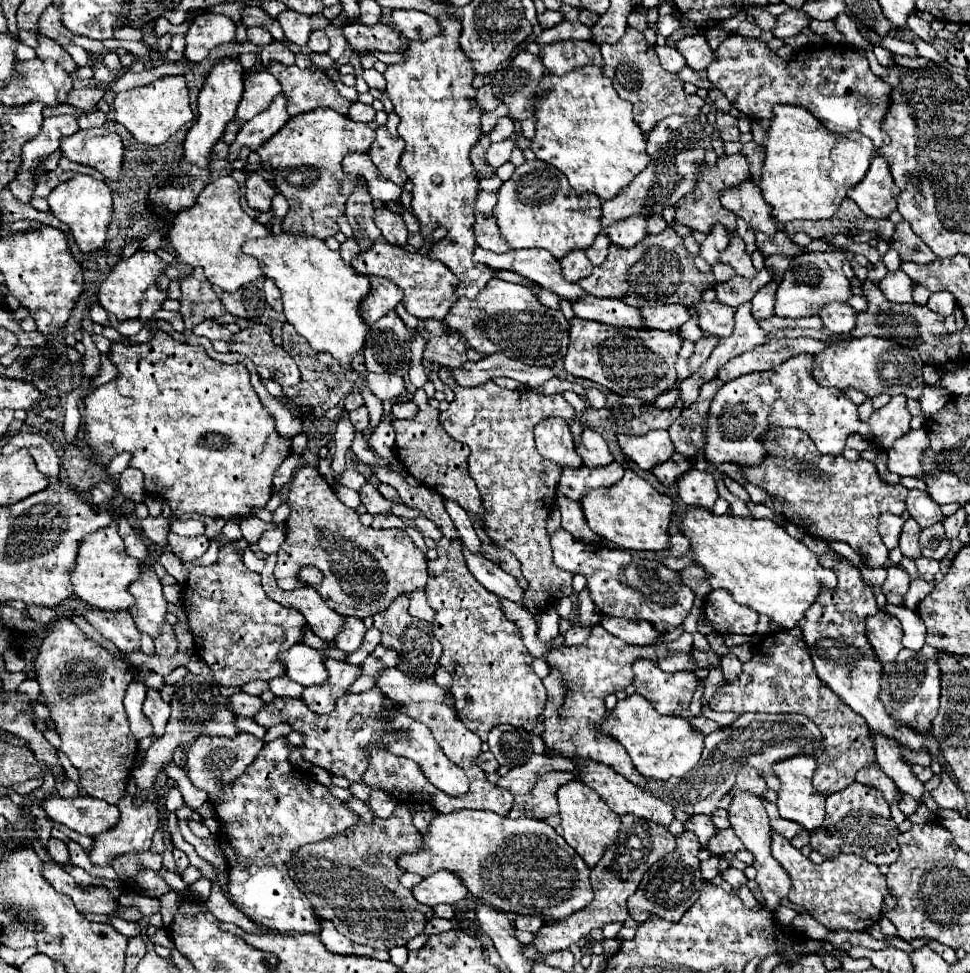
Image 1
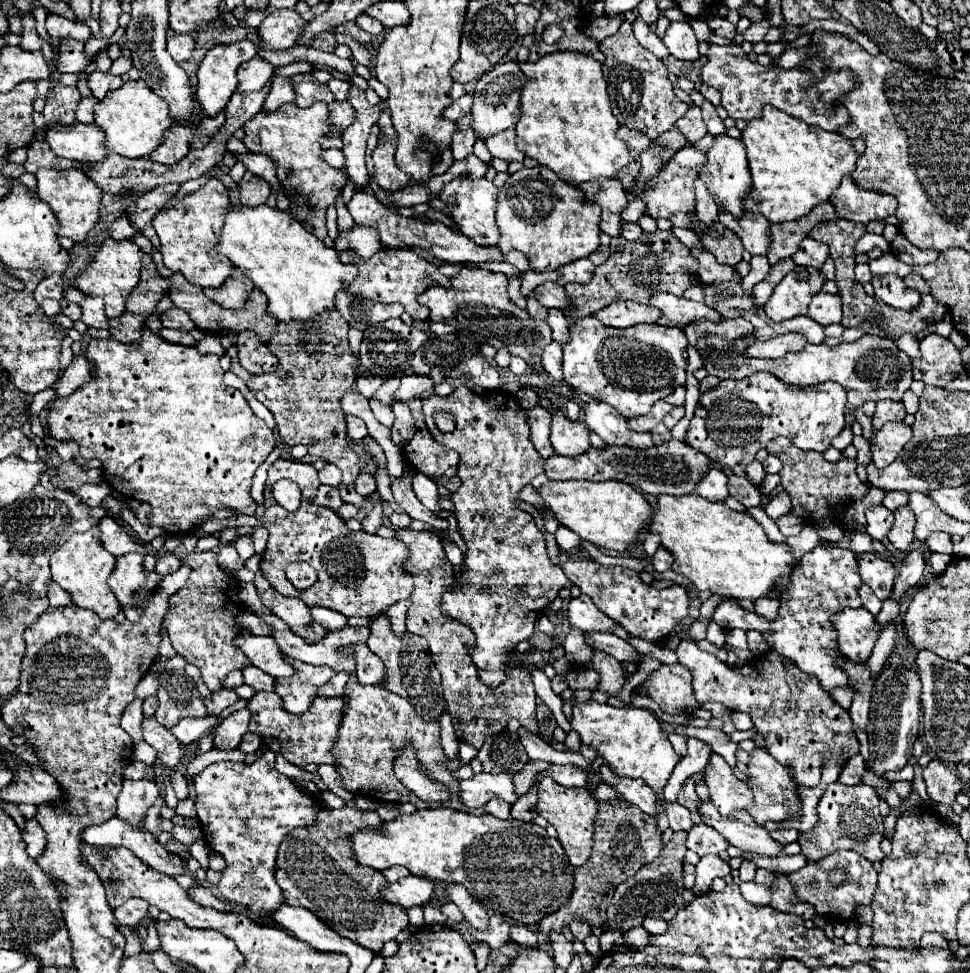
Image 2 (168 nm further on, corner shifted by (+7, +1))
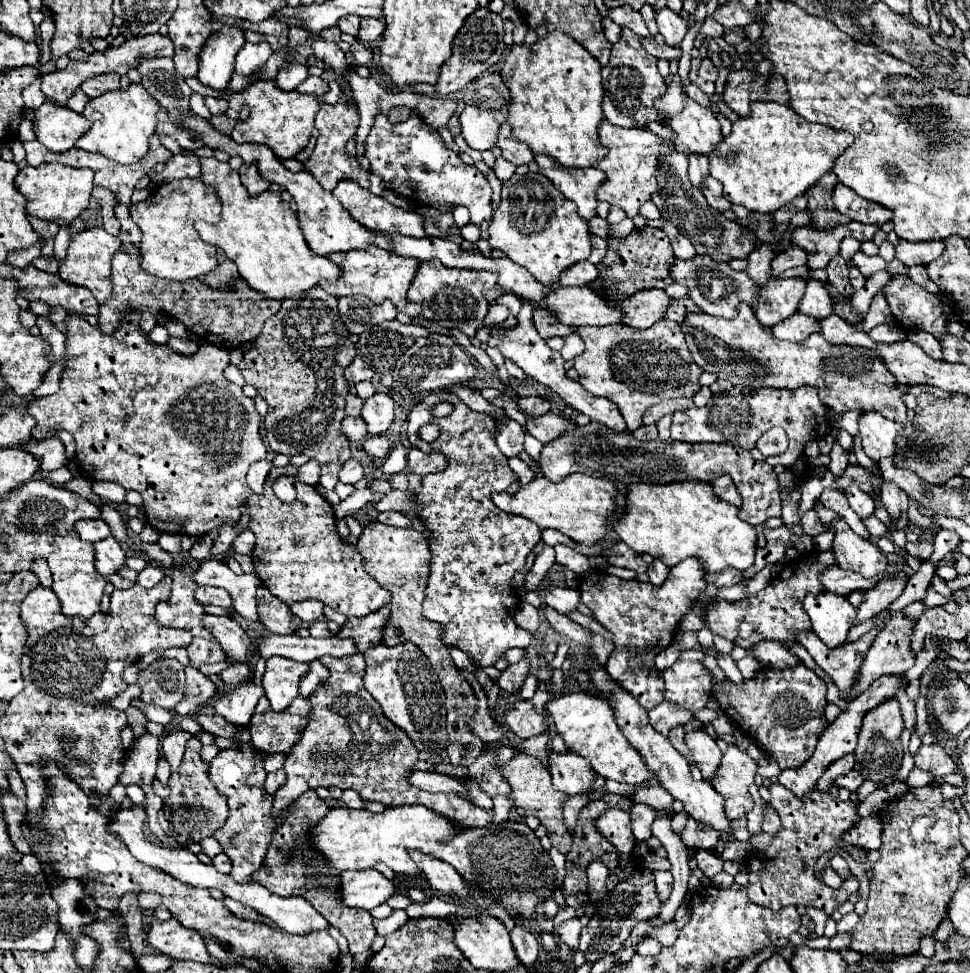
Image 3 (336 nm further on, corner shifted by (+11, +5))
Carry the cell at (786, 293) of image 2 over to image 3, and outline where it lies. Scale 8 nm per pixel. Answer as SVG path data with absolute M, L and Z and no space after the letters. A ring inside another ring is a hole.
M771 278L759 290L757 302L753 304L755 318L769 328L779 324L783 318L795 314L803 290L805 290L805 282L801 278L789 278L789 280Z

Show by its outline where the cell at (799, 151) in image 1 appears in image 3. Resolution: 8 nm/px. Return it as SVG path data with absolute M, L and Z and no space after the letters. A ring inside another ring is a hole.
M755 102L751 116L739 118L733 132L715 146L709 156L709 174L723 182L725 198L747 210L775 212L789 204L795 196L807 192L825 172L833 168L833 160L853 144L853 136L823 124L811 124L785 104Z

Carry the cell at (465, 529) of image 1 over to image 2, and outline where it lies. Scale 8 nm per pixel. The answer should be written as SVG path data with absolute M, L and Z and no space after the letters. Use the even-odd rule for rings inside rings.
M415 472L415 476L413 476L413 492L423 502L425 508L429 508L429 510L441 510L437 484L431 482L425 474Z

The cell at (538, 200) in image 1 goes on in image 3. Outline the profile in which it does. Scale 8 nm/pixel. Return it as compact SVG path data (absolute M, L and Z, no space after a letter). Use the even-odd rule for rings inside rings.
M527 172L525 176L515 174L509 182L503 184L503 192L501 192L501 204L495 210L495 218L493 224L489 226L489 246L501 250L505 256L509 256L515 264L525 266L533 278L537 282L541 282L543 286L553 286L559 282L559 276L563 270L567 270L569 266L587 260L591 254L591 234L587 228L587 220L579 216L575 202L563 198L563 194L559 194L559 190L551 184L543 174L533 174Z

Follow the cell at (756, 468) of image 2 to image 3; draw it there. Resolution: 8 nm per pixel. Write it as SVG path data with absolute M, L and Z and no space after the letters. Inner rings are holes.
M601 422L575 426L575 430L545 444L539 454L539 468L551 482L559 482L573 472L583 472L593 478L607 478L617 486L633 482L675 482L675 480L703 480L713 482L719 474L729 474L737 486L743 504L739 518L747 524L763 524L773 516L781 516L779 482L773 466L759 462L749 450L733 444L689 444L689 442L639 442L629 432L615 432Z

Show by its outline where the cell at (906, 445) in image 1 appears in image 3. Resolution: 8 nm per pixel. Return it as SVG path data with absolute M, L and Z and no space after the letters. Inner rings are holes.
M863 412L859 418L859 438L863 450L871 460L879 460L895 454L895 434L899 434L899 424L887 420L879 412Z

